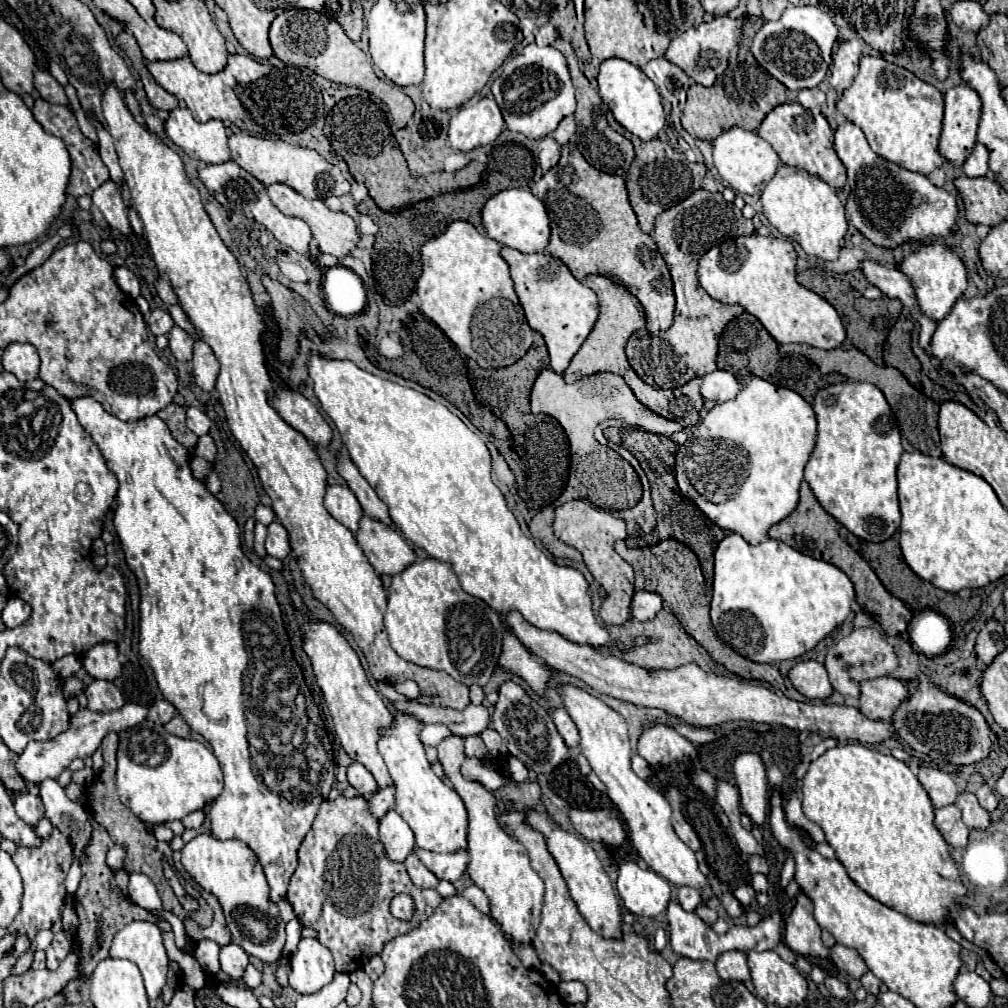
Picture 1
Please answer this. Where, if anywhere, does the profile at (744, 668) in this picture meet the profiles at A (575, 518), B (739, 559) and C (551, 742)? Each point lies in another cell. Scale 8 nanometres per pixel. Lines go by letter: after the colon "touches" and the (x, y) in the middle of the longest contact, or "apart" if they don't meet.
A: touches (626, 561)
B: touches (728, 644)
C: apart

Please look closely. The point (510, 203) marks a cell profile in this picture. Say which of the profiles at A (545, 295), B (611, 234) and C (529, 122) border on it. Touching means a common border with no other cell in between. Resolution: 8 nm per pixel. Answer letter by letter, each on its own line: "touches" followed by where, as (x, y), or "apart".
A: touches (521, 252)
B: touches (547, 214)
C: apart

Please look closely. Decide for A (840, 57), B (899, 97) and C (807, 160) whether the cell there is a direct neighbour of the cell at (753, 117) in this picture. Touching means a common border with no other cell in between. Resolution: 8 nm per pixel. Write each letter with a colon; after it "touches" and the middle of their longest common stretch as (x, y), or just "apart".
A: apart
B: apart
C: touches (760, 122)

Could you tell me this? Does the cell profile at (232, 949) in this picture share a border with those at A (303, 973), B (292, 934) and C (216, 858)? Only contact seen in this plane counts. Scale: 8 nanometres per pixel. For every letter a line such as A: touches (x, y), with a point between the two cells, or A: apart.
A: apart
B: apart
C: touches (242, 948)

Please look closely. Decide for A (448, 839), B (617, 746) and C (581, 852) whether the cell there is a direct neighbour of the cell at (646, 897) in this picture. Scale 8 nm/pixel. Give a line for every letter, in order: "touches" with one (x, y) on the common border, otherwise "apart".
A: apart
B: touches (660, 875)
C: touches (616, 894)

